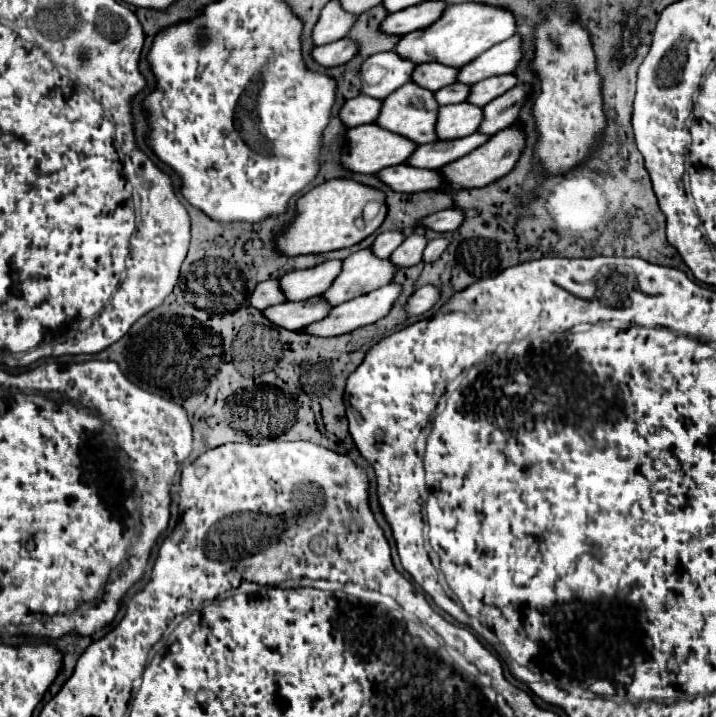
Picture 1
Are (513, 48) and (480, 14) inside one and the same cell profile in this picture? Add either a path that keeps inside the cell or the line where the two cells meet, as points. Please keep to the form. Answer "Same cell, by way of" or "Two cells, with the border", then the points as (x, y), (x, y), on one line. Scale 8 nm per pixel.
Two cells, with the border (461, 68), (465, 64), (470, 64), (473, 60), (479, 59), (479, 56), (482, 56), (487, 50), (494, 48), (495, 44), (504, 42), (515, 34)

